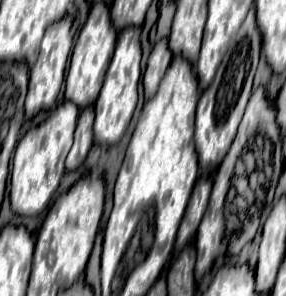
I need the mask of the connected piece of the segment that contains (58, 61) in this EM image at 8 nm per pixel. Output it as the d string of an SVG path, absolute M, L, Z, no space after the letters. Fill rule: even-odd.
M63 18L55 24L51 24L45 32L45 38L41 42L41 52L39 58L35 62L35 66L31 68L31 76L29 76L29 92L27 92L27 100L25 100L25 116L27 120L35 118L39 112L47 112L55 106L63 78L65 78L65 66L71 54L71 44L73 44L73 32L71 32L71 18Z

